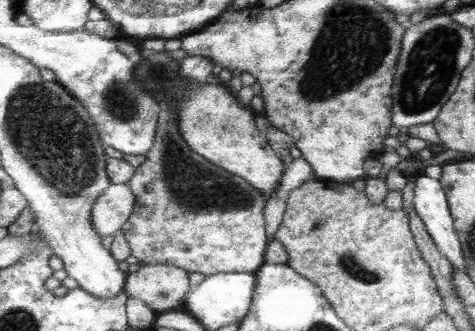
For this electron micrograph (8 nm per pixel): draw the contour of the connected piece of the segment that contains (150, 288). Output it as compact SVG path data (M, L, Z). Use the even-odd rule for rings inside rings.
M144 264L138 271L128 275L124 291L130 298L143 300L149 308L158 314L169 310L180 310L192 287L190 273L190 271L179 268L175 264Z

